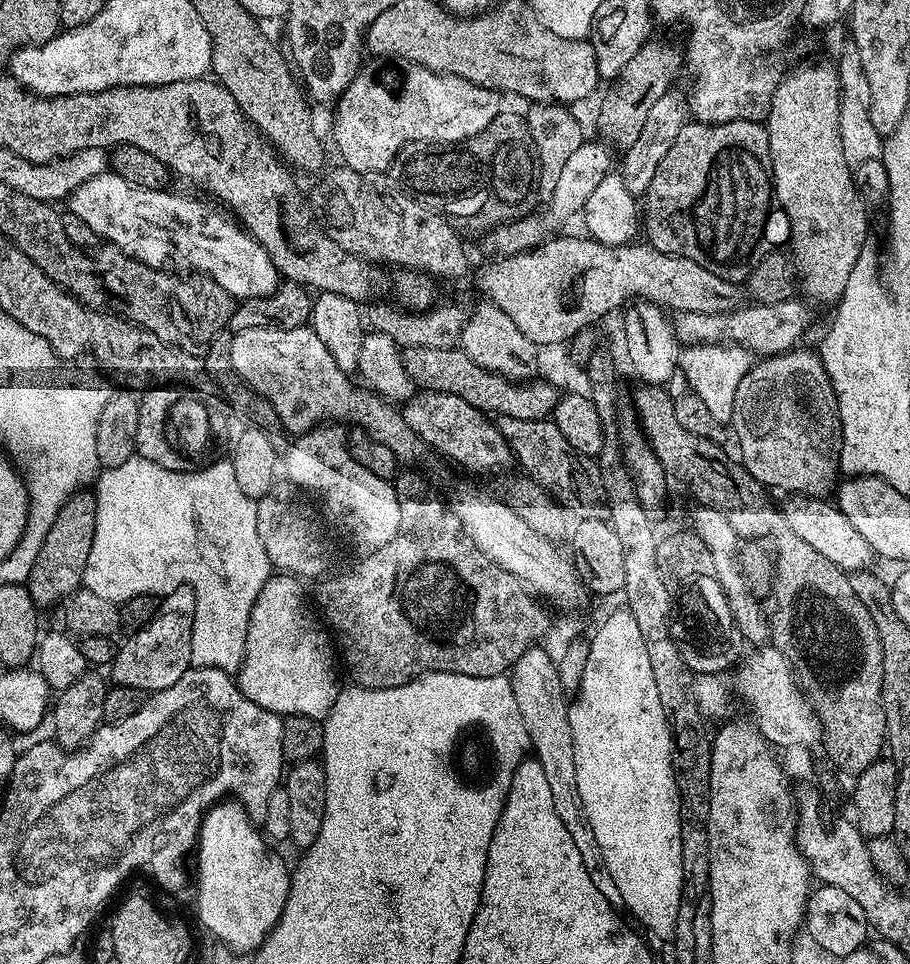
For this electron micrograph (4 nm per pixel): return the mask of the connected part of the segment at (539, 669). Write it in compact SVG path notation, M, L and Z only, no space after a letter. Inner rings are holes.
M537 646L526 650L522 658L513 664L510 669L510 679L514 690L514 702L518 702L520 717L524 719L524 729L528 732L527 743L534 751L534 758L542 762L542 770L546 773L546 783L550 785L550 798L554 798L554 811L558 813L558 818L562 818L562 826L570 833L570 838L574 838L574 846L578 846L578 854L582 854L582 862L586 865L586 871L590 873L590 879L594 881L594 887L602 893L602 898L614 906L622 905L622 893L618 891L618 886L614 878L610 878L610 870L606 870L606 862L602 858L602 850L594 838L594 830L590 830L588 820L584 816L584 811L578 798L578 777L574 771L574 734L570 730L570 718L568 717L569 701L564 701L566 689L562 679L561 669L552 661L550 653L544 646Z

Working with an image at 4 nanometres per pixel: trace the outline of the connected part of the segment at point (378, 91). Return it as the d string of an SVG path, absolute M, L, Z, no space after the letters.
M372 58L356 73L348 89L334 105L336 117L332 120L332 136L340 151L343 167L359 172L383 172L391 169L396 156L408 143L420 141L440 144L456 143L468 139L490 126L502 111L501 93L494 88L483 88L481 84L466 78L435 72L409 60L395 58Z

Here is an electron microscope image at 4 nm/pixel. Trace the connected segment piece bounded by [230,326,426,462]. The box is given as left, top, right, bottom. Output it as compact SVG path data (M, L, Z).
M311 327L255 328L235 333L230 346L230 362L241 380L245 380L255 392L265 396L270 406L274 406L281 425L285 429L289 428L292 434L303 434L325 422L347 422L349 425L369 432L384 446L390 446L390 450L394 450L397 461L416 460L426 452L424 441L414 434L414 430L410 430L410 426L406 426L403 415L397 409L395 412L392 409L395 407L389 401L377 396L371 390L355 392L352 389L353 377L341 370L338 362L334 362L334 354L326 350L322 338L318 338L318 334L314 334Z

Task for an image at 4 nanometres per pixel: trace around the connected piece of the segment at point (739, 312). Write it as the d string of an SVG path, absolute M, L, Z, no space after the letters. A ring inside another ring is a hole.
M789 298L778 303L746 304L722 315L680 312L673 317L675 334L683 345L740 344L754 356L777 356L791 351L806 332L812 320L810 307L803 299Z

